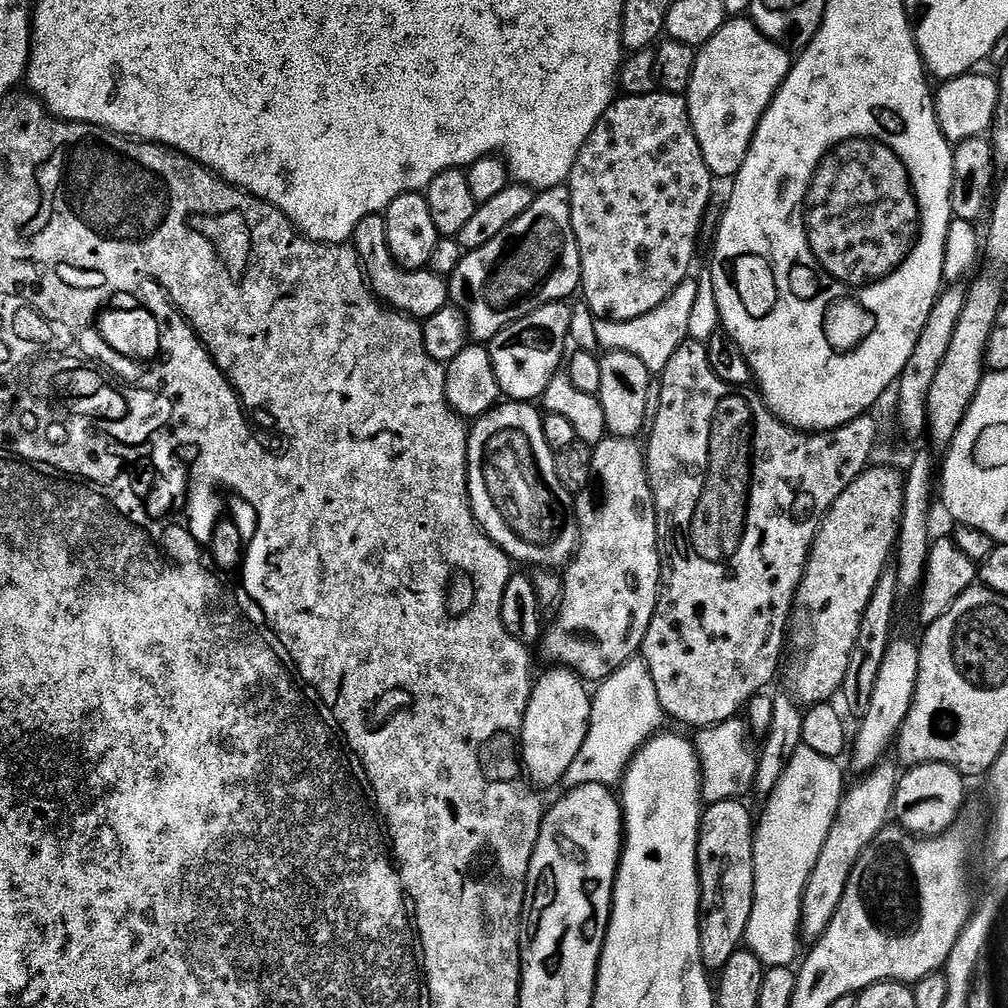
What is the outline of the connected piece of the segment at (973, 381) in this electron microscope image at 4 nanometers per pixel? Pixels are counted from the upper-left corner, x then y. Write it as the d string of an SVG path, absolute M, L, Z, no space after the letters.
M984 276L971 289L967 289L962 314L958 318L958 330L954 332L954 342L950 344L946 358L930 388L928 399L928 426L927 435L932 435L934 443L940 450L947 449L964 421L964 415L972 404L980 383L986 375L986 357L988 343L994 330L994 322L998 318L1000 309L1005 303L1004 288L996 276Z

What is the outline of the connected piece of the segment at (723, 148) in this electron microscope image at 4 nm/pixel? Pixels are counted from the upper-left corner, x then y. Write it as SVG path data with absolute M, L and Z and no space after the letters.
M748 18L725 20L722 30L697 51L694 78L686 93L688 116L713 177L735 177L743 166L760 119L792 71L794 60L788 55L787 47L763 36Z

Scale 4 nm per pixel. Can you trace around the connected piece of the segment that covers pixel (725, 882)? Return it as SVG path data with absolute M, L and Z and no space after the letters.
M723 800L717 804L708 804L703 809L700 822L700 846L698 852L700 865L700 953L704 967L719 970L730 962L735 952L741 951L745 943L744 935L752 913L752 898L756 894L756 867L752 861L754 855L754 816L740 800Z

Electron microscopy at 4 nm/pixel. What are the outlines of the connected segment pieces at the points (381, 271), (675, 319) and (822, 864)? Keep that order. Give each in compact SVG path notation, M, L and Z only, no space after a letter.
M383 215L368 216L362 222L358 222L354 247L361 258L362 267L372 285L373 292L397 312L403 312L413 318L427 318L438 314L438 310L449 307L450 284L445 277L438 276L431 270L402 268L392 256Z
M695 279L684 280L674 290L674 294L662 302L650 314L642 314L642 318L633 320L596 320L596 340L601 344L601 349L609 352L625 352L634 354L634 358L642 358L649 372L661 374L674 358L674 352L689 339L692 328L692 315L696 312L696 303L700 300L700 288Z
M888 763L877 764L845 794L844 800L842 796L839 801L828 837L818 854L818 862L804 891L804 902L800 911L800 931L805 941L819 940L831 926L834 914L846 894L848 883L860 859L864 857L865 850L876 843L878 834L883 828L889 827L896 802L898 771L896 772L894 765Z

